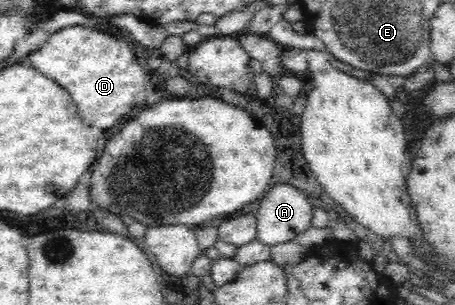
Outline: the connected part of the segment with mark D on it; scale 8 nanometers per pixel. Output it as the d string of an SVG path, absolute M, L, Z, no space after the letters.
M82 25L60 29L53 33L40 49L29 55L30 65L68 91L80 111L80 117L90 127L98 129L112 129L126 113L132 111L132 107L138 107L147 75L140 65L134 63L134 59L133 45L123 38Z

